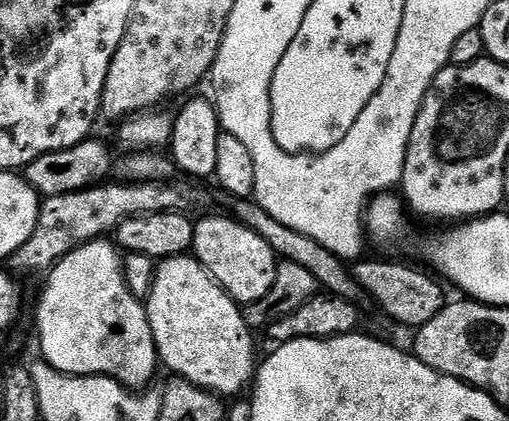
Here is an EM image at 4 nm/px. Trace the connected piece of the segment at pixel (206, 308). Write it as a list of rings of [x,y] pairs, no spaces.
[[[193,256],[162,259],[156,265],[153,288],[145,300],[149,328],[153,328],[155,352],[160,363],[163,362],[172,371],[172,375],[189,380],[212,394],[239,396],[252,385],[257,373],[255,342],[252,331],[247,329],[240,303],[225,293],[212,280],[206,268]]]

